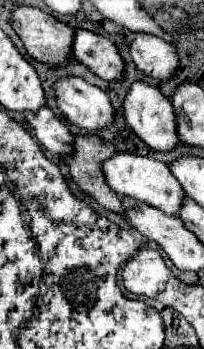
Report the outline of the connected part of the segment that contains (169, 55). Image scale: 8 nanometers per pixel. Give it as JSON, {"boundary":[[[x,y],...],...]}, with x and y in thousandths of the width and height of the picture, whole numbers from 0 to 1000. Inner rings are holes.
{"boundary":[[[662,97],[632,149],[672,201],[721,212],[730,223],[770,235],[819,235],[858,223],[858,206],[877,195],[877,160],[838,120],[809,120],[770,103]]]}

